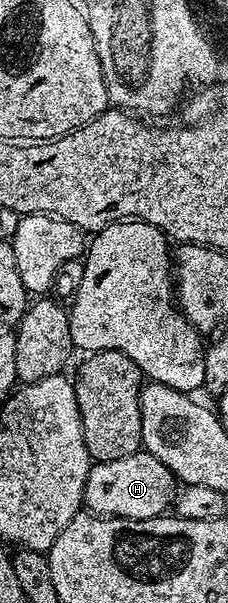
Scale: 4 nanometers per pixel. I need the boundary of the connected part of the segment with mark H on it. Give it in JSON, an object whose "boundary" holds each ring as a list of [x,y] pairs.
{"boundary":[[[139,450],[128,458],[116,458],[103,464],[95,463],[86,479],[82,503],[85,511],[95,516],[147,520],[163,515],[171,507],[175,496],[176,481],[164,462],[160,462],[160,458],[148,451]]]}

